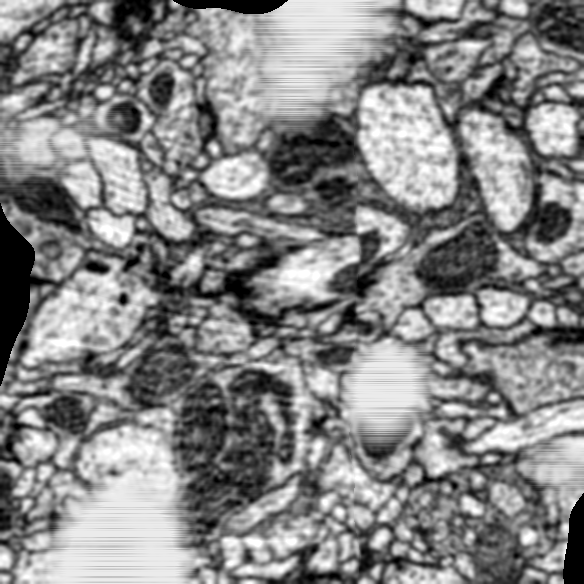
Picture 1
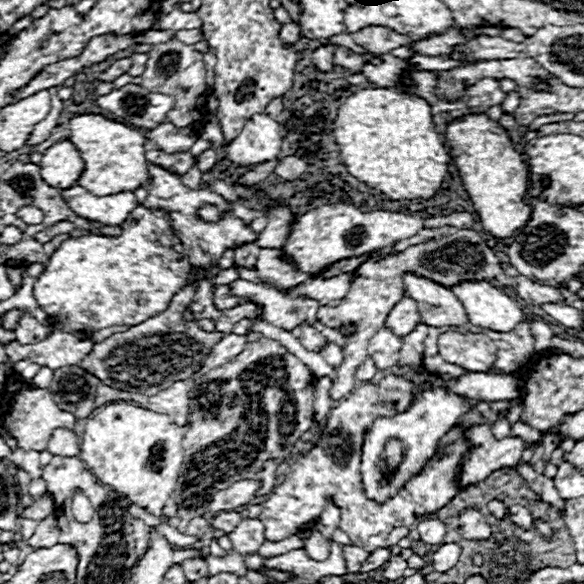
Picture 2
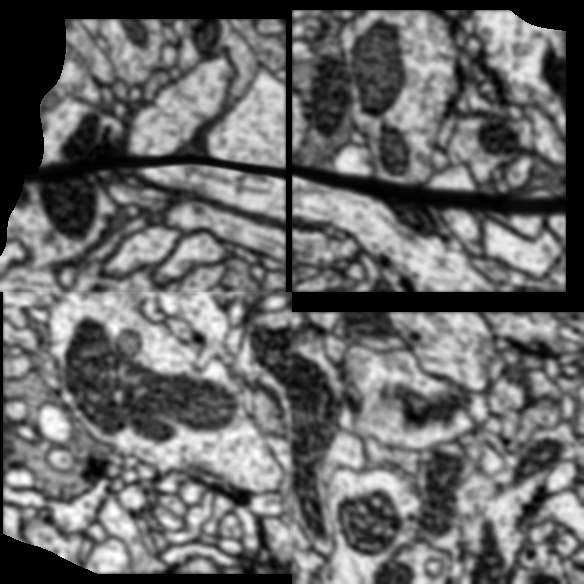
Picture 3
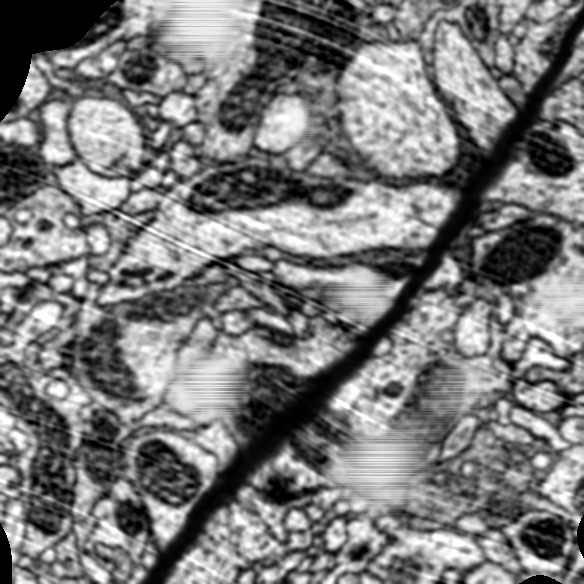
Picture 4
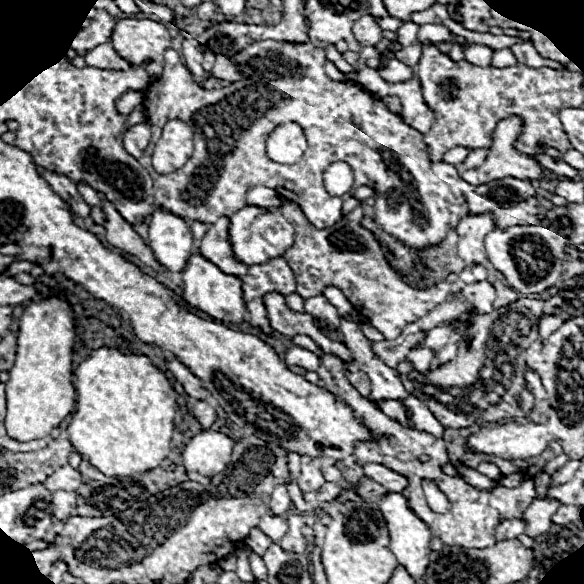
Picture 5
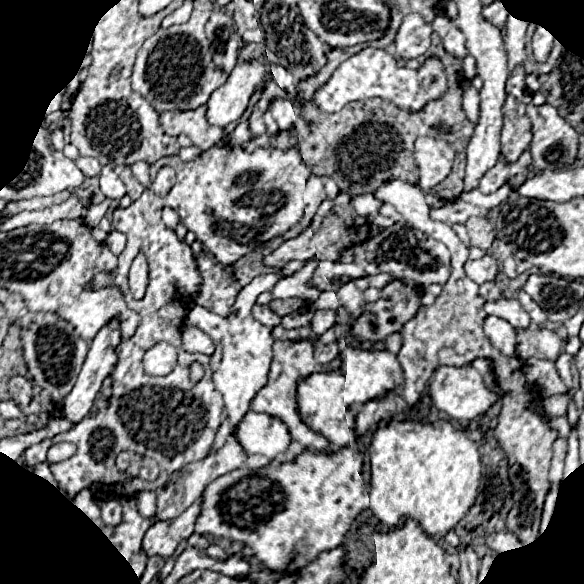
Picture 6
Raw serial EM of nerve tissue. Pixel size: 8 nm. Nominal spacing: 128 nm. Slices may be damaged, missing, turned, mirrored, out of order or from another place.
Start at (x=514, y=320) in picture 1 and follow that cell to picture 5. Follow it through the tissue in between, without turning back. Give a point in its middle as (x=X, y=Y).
(x=171, y=238)

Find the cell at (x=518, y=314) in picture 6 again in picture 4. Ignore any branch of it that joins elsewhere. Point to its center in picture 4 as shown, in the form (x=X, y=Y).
(x=195, y=133)

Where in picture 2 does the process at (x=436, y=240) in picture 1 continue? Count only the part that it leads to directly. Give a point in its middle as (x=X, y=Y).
(x=465, y=256)

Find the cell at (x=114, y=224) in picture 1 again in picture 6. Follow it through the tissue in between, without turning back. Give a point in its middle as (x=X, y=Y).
(x=559, y=185)

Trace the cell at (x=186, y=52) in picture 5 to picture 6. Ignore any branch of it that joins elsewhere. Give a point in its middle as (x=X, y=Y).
(x=98, y=362)

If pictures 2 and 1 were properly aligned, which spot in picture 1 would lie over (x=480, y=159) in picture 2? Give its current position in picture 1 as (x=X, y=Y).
(x=483, y=137)

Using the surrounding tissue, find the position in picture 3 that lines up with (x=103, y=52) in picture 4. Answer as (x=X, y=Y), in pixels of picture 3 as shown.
(x=545, y=124)

